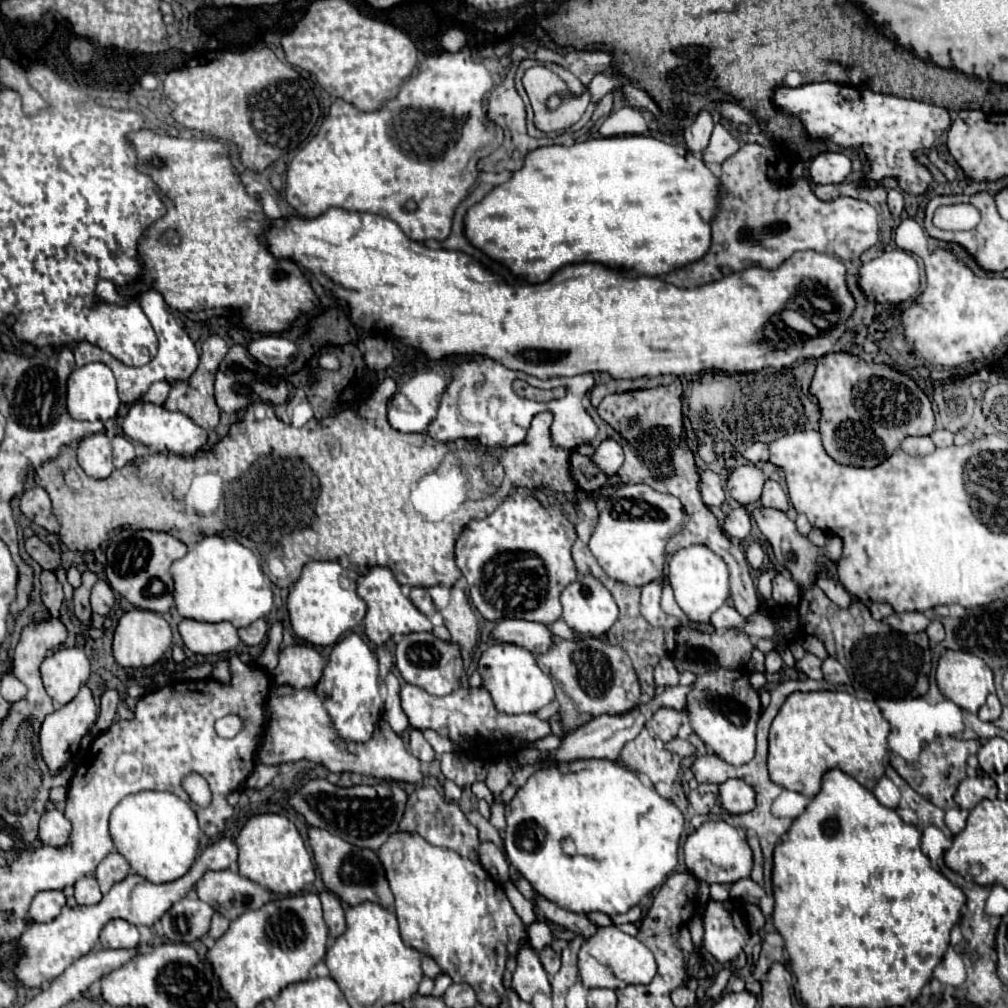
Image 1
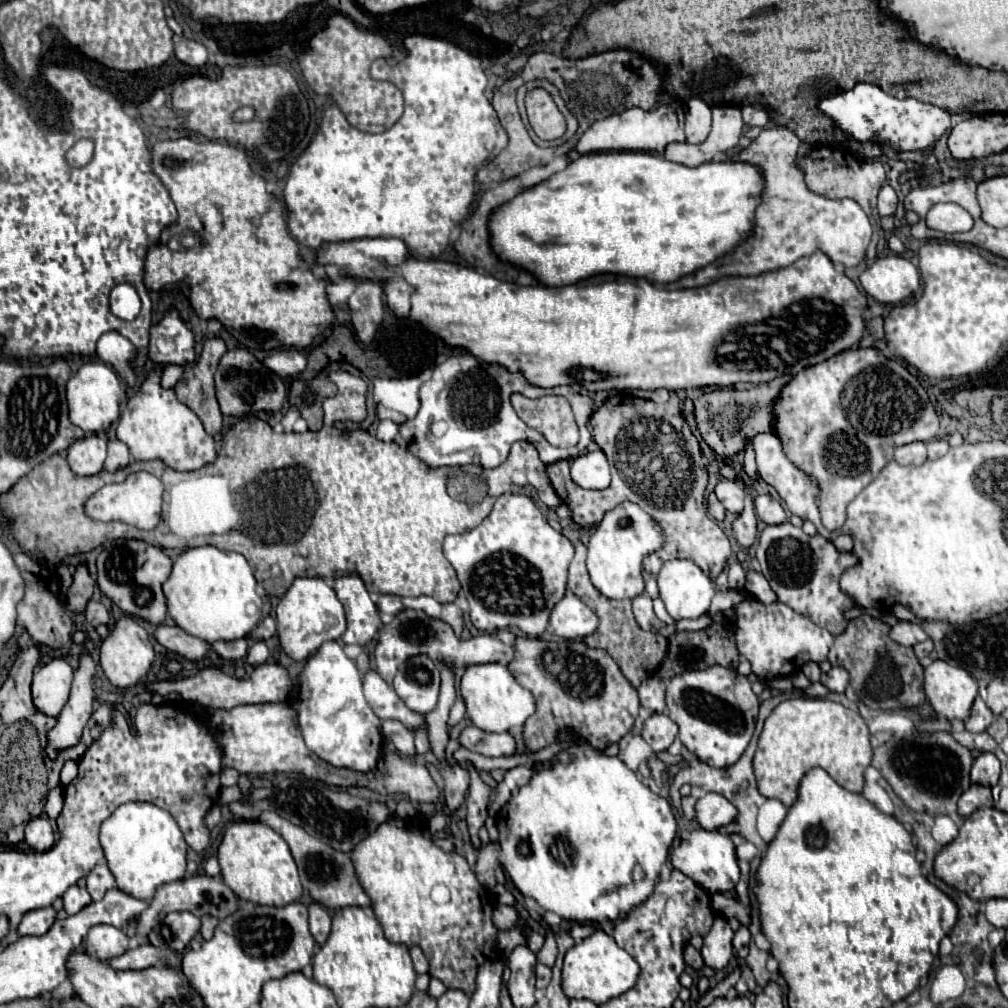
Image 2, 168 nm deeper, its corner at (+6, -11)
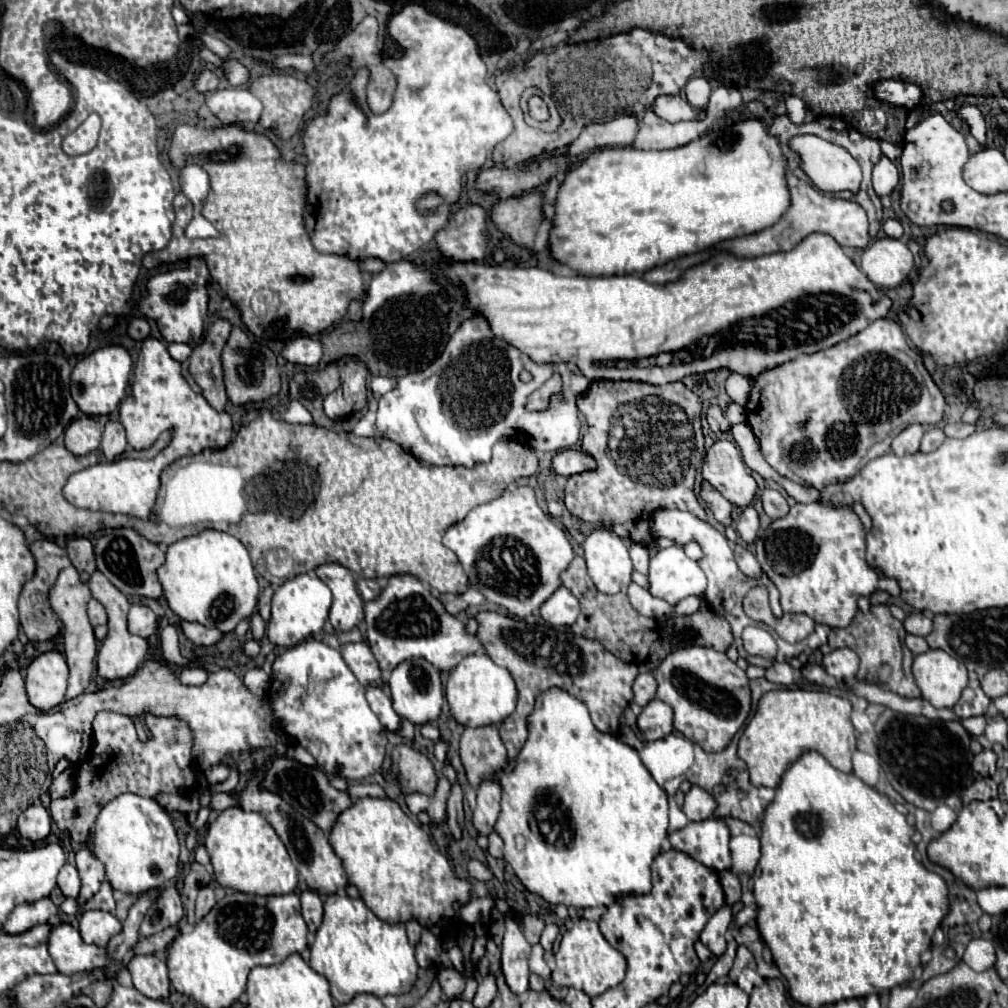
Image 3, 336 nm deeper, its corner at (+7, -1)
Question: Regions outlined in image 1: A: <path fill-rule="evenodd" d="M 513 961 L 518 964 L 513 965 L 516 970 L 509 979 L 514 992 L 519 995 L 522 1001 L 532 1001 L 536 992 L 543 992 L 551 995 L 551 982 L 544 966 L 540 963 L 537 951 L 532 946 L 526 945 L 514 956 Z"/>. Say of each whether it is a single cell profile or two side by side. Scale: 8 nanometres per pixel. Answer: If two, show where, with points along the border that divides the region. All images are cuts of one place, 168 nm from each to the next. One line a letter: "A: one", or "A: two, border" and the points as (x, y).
A: one

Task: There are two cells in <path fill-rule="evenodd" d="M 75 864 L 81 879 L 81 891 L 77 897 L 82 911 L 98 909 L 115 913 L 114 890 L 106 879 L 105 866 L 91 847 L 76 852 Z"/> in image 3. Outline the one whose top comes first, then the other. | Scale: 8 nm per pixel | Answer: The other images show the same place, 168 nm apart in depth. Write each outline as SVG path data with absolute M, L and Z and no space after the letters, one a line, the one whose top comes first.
M91 847L81 848L76 852L75 864L81 879L77 901L82 905L100 890L101 883L106 879L106 871L103 862L95 856Z
M105 879L105 881L101 883L100 890L97 891L92 898L89 898L84 904L80 905L80 909L82 911L98 909L115 913L116 899L113 898L113 895L113 887L111 883L108 882L108 879Z

